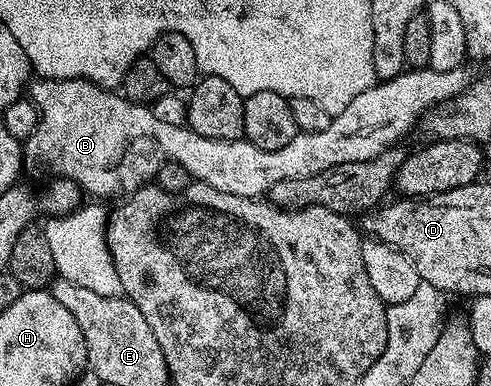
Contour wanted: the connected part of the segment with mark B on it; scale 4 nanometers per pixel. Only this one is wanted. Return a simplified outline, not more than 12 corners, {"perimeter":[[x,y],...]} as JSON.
{"perimeter":[[407,68],[266,150],[164,124],[87,78],[30,83],[28,159],[129,196],[176,162],[257,198],[398,147],[472,85]]}

